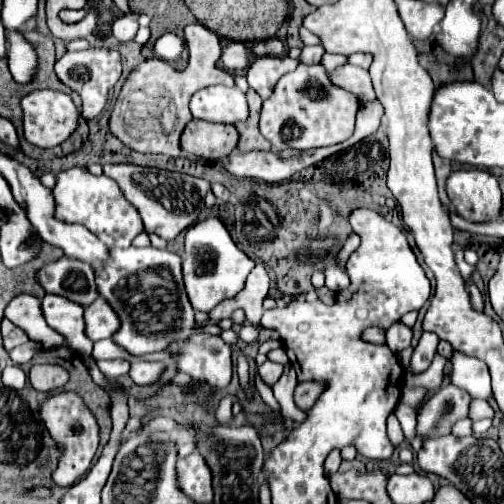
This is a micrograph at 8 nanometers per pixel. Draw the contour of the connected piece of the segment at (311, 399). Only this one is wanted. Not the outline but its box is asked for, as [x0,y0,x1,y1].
[293,383,323,410]

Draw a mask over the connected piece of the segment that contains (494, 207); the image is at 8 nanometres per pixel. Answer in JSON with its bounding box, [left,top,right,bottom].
[447,171,503,223]

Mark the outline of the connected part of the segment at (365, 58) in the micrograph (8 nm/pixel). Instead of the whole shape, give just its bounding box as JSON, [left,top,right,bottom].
[347,53,373,69]

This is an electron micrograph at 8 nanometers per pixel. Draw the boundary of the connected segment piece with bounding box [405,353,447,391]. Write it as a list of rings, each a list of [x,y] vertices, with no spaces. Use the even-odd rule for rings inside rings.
[[[437,353],[425,373],[421,373],[421,375],[407,375],[405,383],[407,385],[423,385],[429,391],[437,391],[441,387],[441,383],[443,383],[443,377],[445,377],[445,373],[443,373],[445,365],[447,365],[447,359]]]

